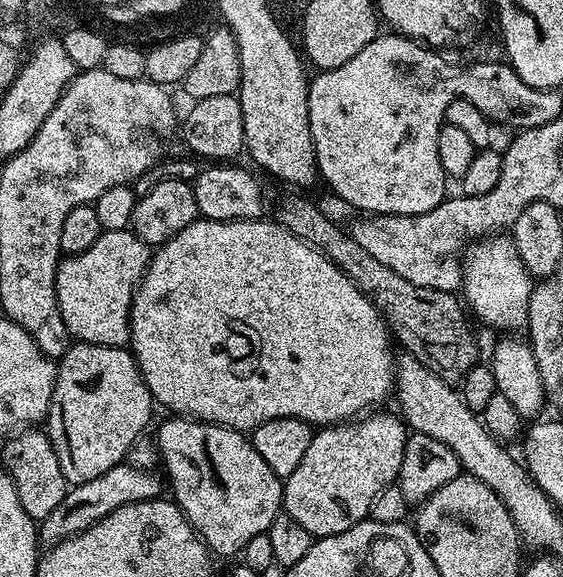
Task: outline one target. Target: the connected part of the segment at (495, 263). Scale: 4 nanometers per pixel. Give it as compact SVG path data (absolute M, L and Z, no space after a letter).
M498 233L474 242L464 252L463 299L468 310L474 316L477 314L487 326L498 327L501 333L520 332L517 330L520 327L522 330L529 322L529 295L533 288L531 276L508 234Z

